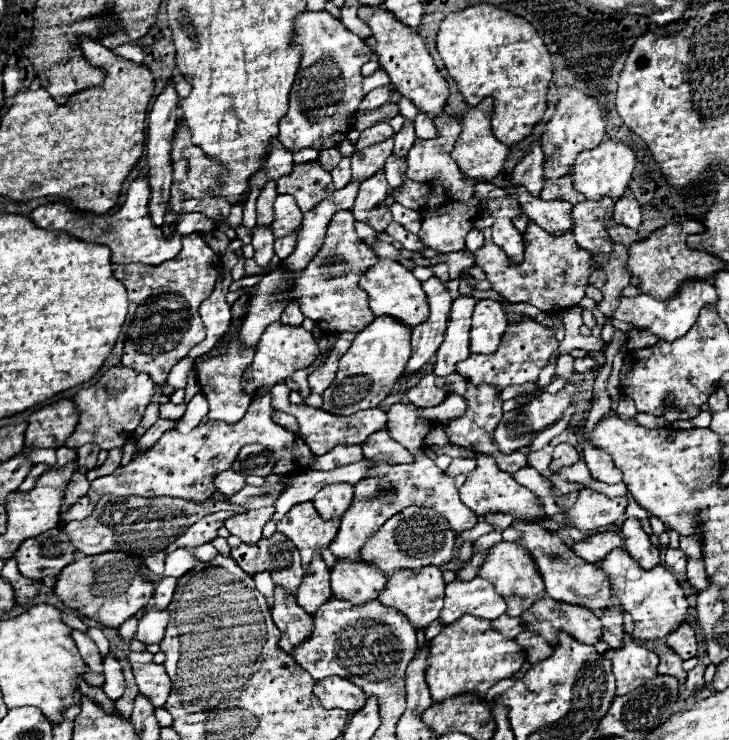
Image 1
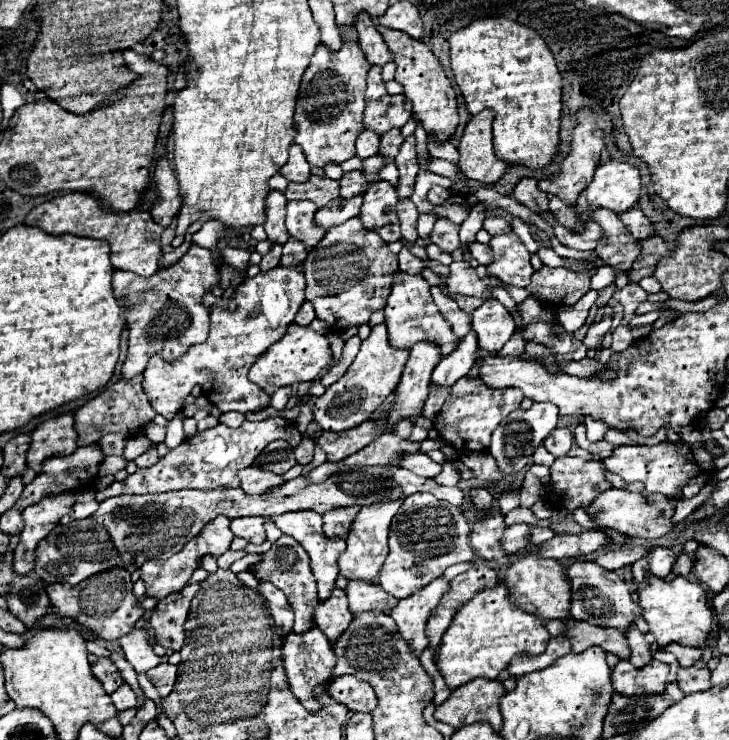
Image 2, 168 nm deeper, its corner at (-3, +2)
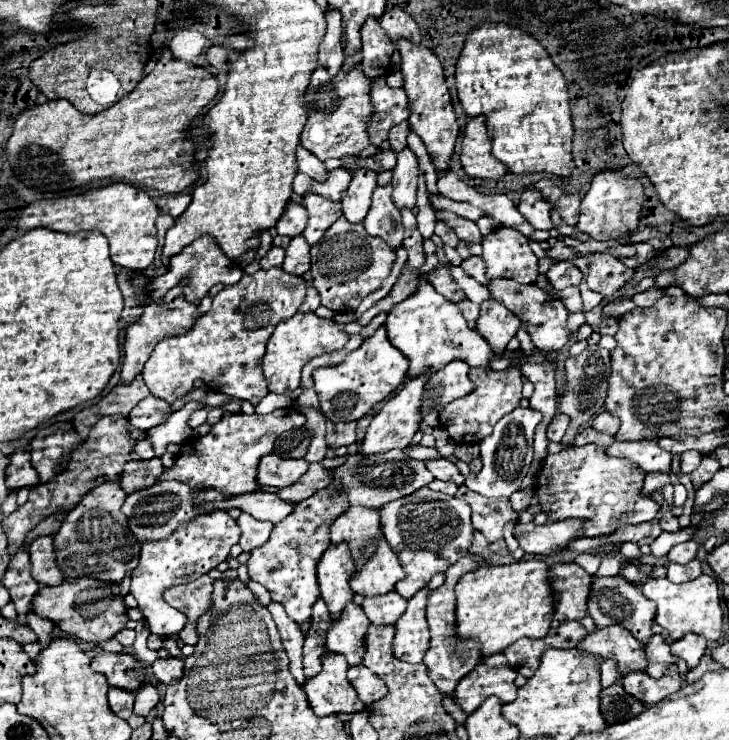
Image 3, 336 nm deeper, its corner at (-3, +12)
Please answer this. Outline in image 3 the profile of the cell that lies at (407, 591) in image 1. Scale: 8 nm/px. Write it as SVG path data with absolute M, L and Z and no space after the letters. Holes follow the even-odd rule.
M420 590L414 598L408 600L408 610L404 616L396 622L396 636L392 644L392 652L398 660L404 662L422 662L428 642L430 642L430 632L426 624L426 594L428 590Z

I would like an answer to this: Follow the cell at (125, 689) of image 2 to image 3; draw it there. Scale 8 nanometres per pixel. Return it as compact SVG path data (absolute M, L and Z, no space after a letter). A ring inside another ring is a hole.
M110 688L108 692L110 708L116 712L116 716L122 716L122 720L128 720L134 706L134 692L124 692L120 688Z

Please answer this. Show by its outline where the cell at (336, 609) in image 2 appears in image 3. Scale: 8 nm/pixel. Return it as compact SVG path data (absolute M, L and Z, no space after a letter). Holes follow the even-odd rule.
M350 602L340 620L334 620L330 630L328 630L328 640L326 640L326 650L332 654L344 654L350 666L362 664L364 658L364 640L366 640L366 630L368 630L370 620L364 616L364 610Z

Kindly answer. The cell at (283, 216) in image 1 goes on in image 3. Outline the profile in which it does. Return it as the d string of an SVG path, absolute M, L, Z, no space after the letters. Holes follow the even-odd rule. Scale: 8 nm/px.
M316 194L304 196L302 206L308 210L308 216L310 216L308 226L304 230L304 238L312 246L312 244L318 244L324 232L330 228L330 224L342 216L342 208L340 208L340 202L324 200L322 196L316 196Z

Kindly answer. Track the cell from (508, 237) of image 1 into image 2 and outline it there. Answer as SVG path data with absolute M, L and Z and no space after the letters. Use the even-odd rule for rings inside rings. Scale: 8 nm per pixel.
M510 230L500 236L492 236L490 248L494 252L494 260L486 268L488 274L500 278L506 284L526 288L530 284L530 276L534 268L530 264L530 252L516 236L516 232Z

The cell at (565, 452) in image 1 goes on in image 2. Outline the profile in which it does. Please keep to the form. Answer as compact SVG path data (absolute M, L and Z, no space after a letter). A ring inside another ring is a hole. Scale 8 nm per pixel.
M560 456L550 466L548 500L554 504L562 502L570 512L578 506L588 508L590 502L608 488L610 482L604 478L600 458L584 460L580 456Z

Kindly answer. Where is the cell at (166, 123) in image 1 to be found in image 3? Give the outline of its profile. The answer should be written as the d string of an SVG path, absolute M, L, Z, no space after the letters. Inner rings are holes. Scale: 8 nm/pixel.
M166 194L166 196L160 196L158 198L157 206L160 208L160 212L178 218L188 208L191 200L192 197L190 194Z

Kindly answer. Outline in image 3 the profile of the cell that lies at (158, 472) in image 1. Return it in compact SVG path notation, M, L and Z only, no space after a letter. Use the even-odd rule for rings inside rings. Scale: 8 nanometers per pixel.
M280 408L266 416L262 414L228 414L224 412L222 420L212 426L210 434L202 438L192 438L182 444L182 450L178 454L176 464L170 470L164 470L162 480L180 480L188 486L204 486L204 488L216 488L226 490L226 494L246 494L254 492L258 488L256 482L256 468L260 462L260 456L266 456L274 452L276 438L292 428L304 426L306 418L296 408Z

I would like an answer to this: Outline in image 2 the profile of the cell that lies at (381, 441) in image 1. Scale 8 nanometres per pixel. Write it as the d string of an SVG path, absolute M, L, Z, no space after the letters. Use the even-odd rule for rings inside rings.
M402 452L402 454L398 456L398 464L404 466L406 470L418 474L418 476L424 476L424 478L434 478L434 476L442 470L440 464L436 464L434 460L430 460L430 458L428 458L426 454L422 454L422 452L414 452L414 454Z

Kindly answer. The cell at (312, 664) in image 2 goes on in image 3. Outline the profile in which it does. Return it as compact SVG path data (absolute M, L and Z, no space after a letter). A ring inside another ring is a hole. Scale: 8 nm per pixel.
M328 652L322 656L322 672L304 684L304 692L316 716L356 714L366 710L364 702L348 682L346 672L348 662L344 656Z

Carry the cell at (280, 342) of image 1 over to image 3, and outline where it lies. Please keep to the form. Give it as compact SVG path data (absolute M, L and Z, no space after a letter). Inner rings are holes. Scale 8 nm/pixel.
M298 312L296 316L292 316L292 320L278 324L276 332L272 334L272 338L268 342L268 350L266 350L266 356L264 356L264 376L266 376L270 392L286 394L286 392L300 388L302 366L308 360L320 356L322 352L332 352L332 350L344 348L344 344L348 342L348 336L350 334L340 330L334 320L318 318L314 312L312 314Z

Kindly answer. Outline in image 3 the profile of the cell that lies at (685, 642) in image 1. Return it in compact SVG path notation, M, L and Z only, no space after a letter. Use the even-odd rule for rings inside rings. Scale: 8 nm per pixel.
M686 634L682 640L676 640L672 644L672 654L682 658L690 668L696 668L696 664L704 656L704 652L706 652L706 640L704 640L704 636Z

